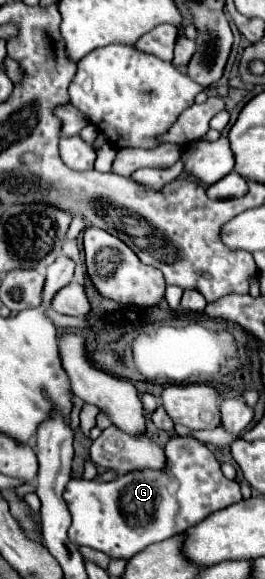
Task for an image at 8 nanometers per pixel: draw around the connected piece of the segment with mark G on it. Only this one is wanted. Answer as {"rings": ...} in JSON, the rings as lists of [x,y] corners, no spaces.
{"rings":[[[173,435],[165,445],[165,467],[161,471],[155,469],[129,471],[113,481],[71,479],[63,493],[63,499],[71,511],[69,539],[75,545],[87,545],[97,551],[109,553],[113,559],[131,559],[151,543],[169,539],[173,537],[173,533],[183,533],[185,529],[201,523],[207,515],[241,501],[239,483],[227,481],[225,475],[223,477],[217,475],[223,473],[219,461],[215,459],[213,451],[207,445],[197,441],[193,435]]]}

